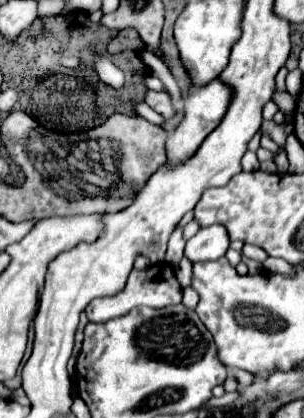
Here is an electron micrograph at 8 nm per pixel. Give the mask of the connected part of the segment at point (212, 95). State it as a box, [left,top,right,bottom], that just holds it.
[167,78,231,162]

